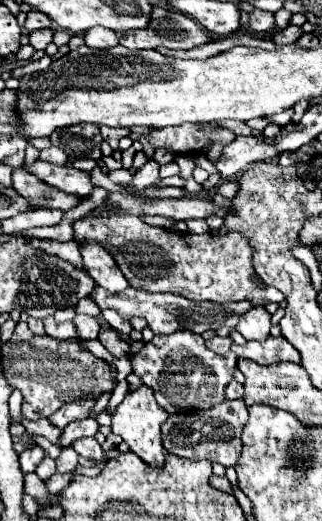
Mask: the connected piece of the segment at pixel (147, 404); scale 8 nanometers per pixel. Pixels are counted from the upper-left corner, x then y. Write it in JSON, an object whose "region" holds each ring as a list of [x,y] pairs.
{"region":[[[144,385],[144,387],[138,387],[136,391],[130,391],[126,399],[118,405],[116,413],[112,415],[112,433],[120,435],[128,443],[130,451],[134,451],[148,467],[162,469],[166,451],[162,445],[160,427],[166,423],[166,419],[168,419],[168,413],[156,403],[154,393]]]}

